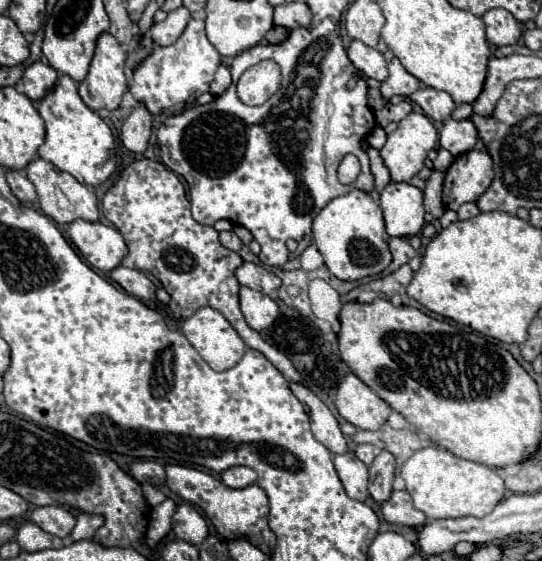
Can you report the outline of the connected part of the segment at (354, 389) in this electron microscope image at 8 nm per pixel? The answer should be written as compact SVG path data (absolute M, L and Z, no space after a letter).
M347 374L343 378L337 390L335 406L339 414L359 430L379 430L383 424L387 424L391 414L391 406L355 374Z

